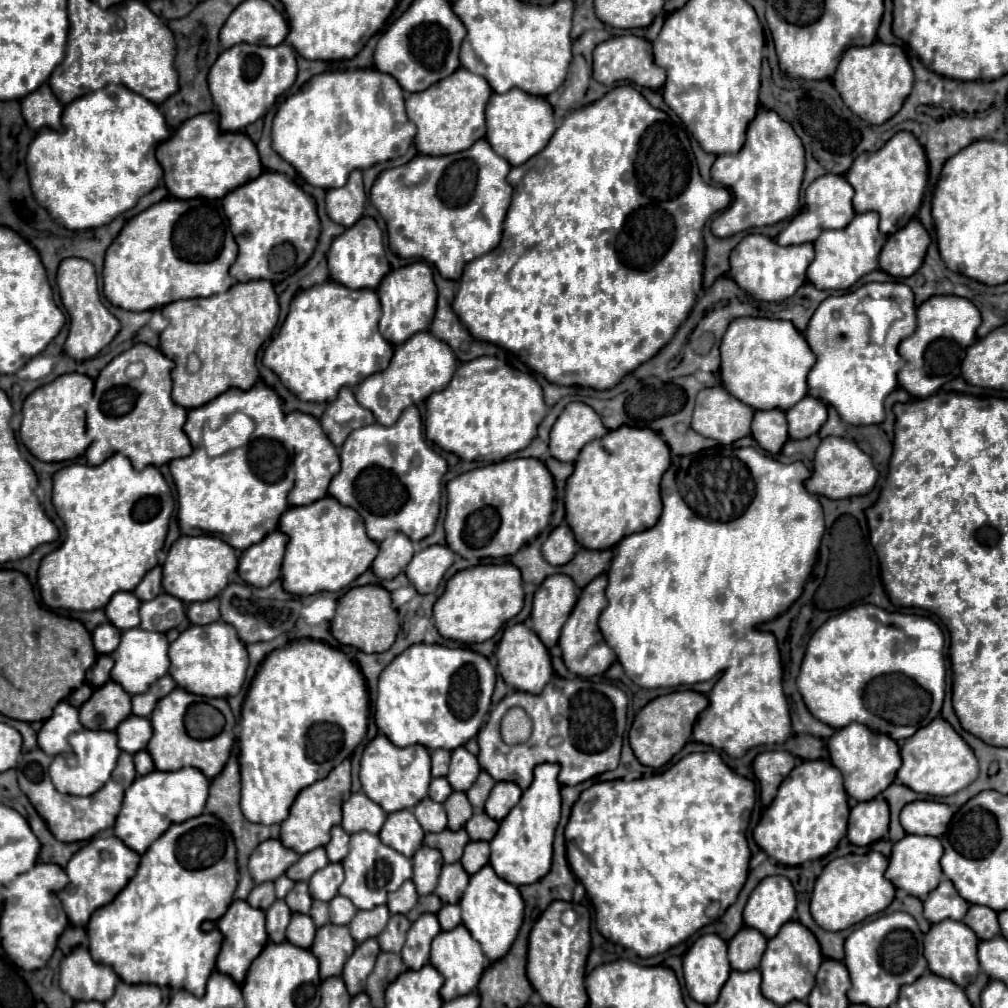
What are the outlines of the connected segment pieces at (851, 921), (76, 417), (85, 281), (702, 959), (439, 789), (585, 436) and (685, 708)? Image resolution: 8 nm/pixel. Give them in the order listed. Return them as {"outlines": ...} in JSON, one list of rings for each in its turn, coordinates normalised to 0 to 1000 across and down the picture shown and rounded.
{"outlines":[[[[861,844],[857,848],[837,848],[823,854],[815,862],[806,884],[804,906],[810,916],[819,924],[835,924],[871,904],[877,904],[889,886],[889,880],[877,870],[879,862],[881,852],[871,844]]],[[[65,370],[54,376],[52,380],[38,384],[26,394],[24,404],[22,404],[24,416],[20,424],[20,436],[34,453],[38,453],[40,457],[67,457],[79,451],[85,452],[85,443],[89,443],[89,436],[85,430],[85,404],[93,394],[93,384],[95,384],[95,377],[89,376],[87,372]]],[[[63,257],[58,265],[58,289],[62,295],[62,303],[65,305],[69,313],[69,328],[67,336],[63,340],[63,350],[75,358],[93,354],[99,346],[103,346],[119,328],[119,318],[101,303],[97,293],[97,281],[95,281],[95,269],[93,263],[85,257]]],[[[710,926],[694,928],[679,947],[679,973],[687,991],[706,997],[712,991],[726,959],[720,947],[720,934]]],[[[431,771],[427,777],[427,791],[435,797],[440,797],[442,791],[448,787],[446,777],[442,775],[442,771]]],[[[567,398],[560,404],[560,408],[556,410],[556,414],[552,416],[548,428],[546,428],[546,449],[548,453],[552,453],[554,457],[571,457],[575,445],[587,438],[587,436],[595,436],[603,430],[603,426],[599,424],[595,412],[581,400],[577,398]]],[[[669,686],[645,695],[637,705],[629,711],[623,733],[629,749],[637,759],[657,761],[661,759],[685,733],[688,715],[696,703],[700,703],[702,691],[692,686]]]]}

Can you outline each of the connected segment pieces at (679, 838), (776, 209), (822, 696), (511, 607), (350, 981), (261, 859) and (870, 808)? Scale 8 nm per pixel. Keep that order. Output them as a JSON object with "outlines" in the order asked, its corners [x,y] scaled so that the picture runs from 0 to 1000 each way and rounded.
{"outlines":[[[[700,745],[700,747],[685,747],[679,753],[675,753],[673,757],[669,757],[665,763],[661,763],[659,767],[649,767],[643,773],[629,773],[629,775],[619,775],[619,773],[611,773],[611,775],[597,775],[597,777],[589,777],[587,781],[579,783],[573,791],[573,795],[569,797],[569,803],[565,807],[563,818],[562,818],[562,846],[563,846],[563,856],[569,864],[569,868],[575,872],[575,876],[581,880],[583,890],[587,892],[587,898],[591,902],[591,922],[607,936],[613,936],[617,939],[623,939],[627,943],[631,943],[635,949],[647,949],[653,945],[659,945],[661,941],[681,934],[685,928],[688,928],[694,920],[706,916],[708,912],[712,912],[714,908],[718,908],[718,904],[730,894],[740,868],[742,868],[742,854],[744,854],[744,842],[742,842],[742,834],[740,834],[740,814],[736,813],[736,807],[740,803],[748,801],[748,793],[750,793],[750,781],[744,773],[732,769],[730,765],[726,765],[722,759],[718,759],[718,755],[714,753],[714,749],[710,745]]],[[[752,108],[748,120],[742,124],[740,132],[740,142],[730,154],[712,154],[708,164],[706,164],[706,178],[716,182],[728,191],[728,197],[722,207],[718,207],[704,223],[706,231],[710,235],[722,235],[734,229],[740,229],[744,225],[758,225],[758,223],[768,223],[780,215],[786,215],[792,205],[794,205],[794,184],[798,176],[798,144],[786,124],[782,120],[776,120],[772,112],[766,108]]],[[[849,600],[833,610],[823,612],[802,636],[794,670],[790,674],[794,689],[802,705],[815,717],[833,723],[841,717],[857,717],[859,721],[879,727],[885,733],[901,733],[913,721],[933,709],[938,682],[937,664],[937,630],[933,622],[915,610],[881,608],[869,600]]],[[[508,559],[472,561],[454,566],[444,574],[440,588],[431,598],[431,620],[438,632],[456,638],[478,638],[490,632],[496,622],[508,614],[520,600],[518,570]]],[[[363,932],[361,936],[355,936],[349,949],[343,953],[339,971],[343,973],[345,985],[357,985],[363,979],[363,971],[371,959],[371,953],[377,945],[377,938],[373,932]]],[[[264,832],[260,834],[252,846],[248,848],[248,868],[254,876],[262,876],[262,874],[272,874],[278,868],[284,866],[284,862],[296,854],[296,846],[282,840],[278,832]]],[[[877,791],[855,795],[843,805],[841,832],[847,838],[863,838],[881,828],[881,797]]]]}

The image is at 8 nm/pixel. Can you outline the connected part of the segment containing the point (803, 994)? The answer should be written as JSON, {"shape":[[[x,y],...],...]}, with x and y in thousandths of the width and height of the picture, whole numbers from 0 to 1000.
{"shape":[[[792,912],[782,914],[780,918],[776,918],[772,928],[762,932],[762,939],[754,955],[758,989],[768,993],[772,999],[788,991],[798,993],[808,979],[808,969],[813,955],[815,955],[815,943],[812,941],[812,934],[808,934],[808,928],[804,926],[804,922],[800,922]]]}

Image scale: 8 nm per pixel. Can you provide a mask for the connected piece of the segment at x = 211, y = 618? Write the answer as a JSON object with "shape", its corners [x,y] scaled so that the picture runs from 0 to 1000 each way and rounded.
{"shape":[[[206,594],[206,596],[194,596],[187,600],[187,614],[192,620],[206,620],[218,614],[216,606],[216,594]]]}

